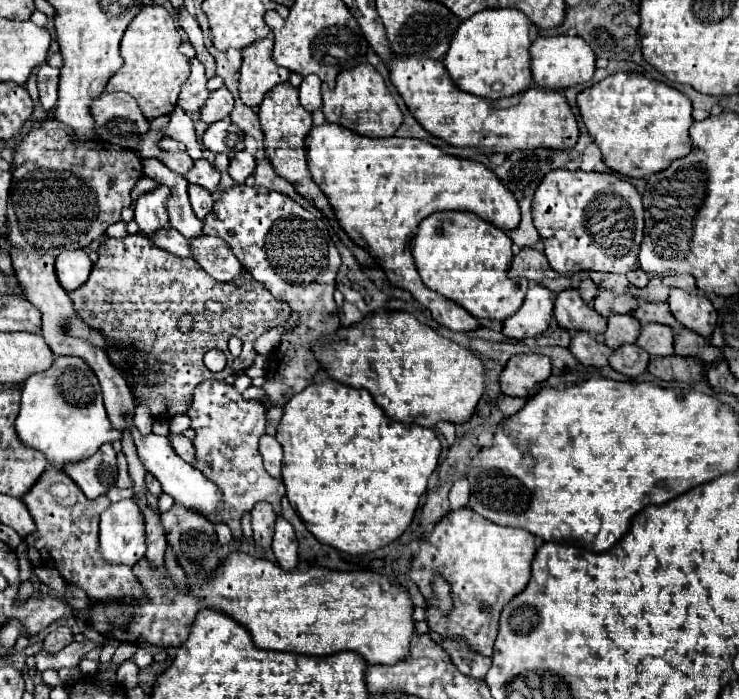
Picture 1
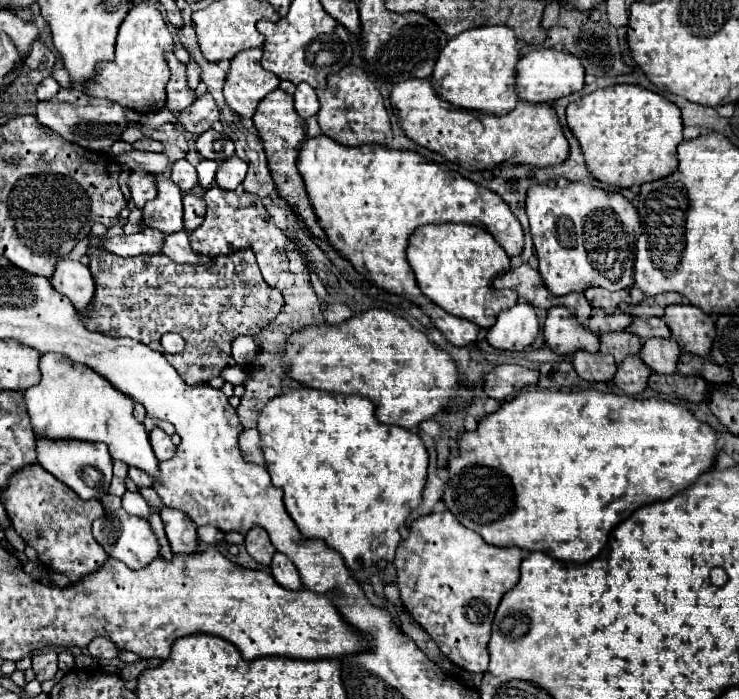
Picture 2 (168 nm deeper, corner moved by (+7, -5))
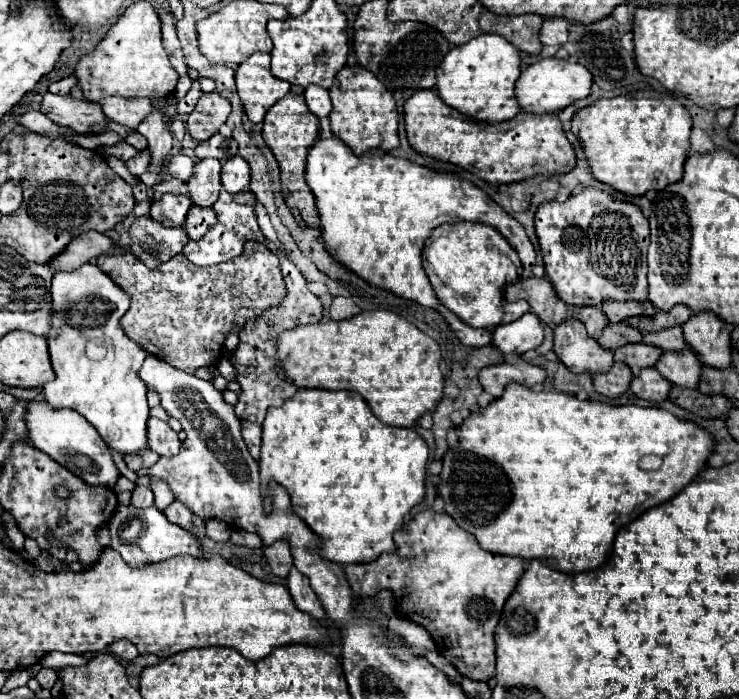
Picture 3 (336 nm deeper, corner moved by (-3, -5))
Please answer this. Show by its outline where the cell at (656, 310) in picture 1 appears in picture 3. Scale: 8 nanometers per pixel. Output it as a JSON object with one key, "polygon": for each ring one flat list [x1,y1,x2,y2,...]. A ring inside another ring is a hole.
{"polygon":[[667,328,667,332,655,332,651,336,645,336,643,342,651,344,651,346,657,346,663,352,679,352,687,346,681,328]]}

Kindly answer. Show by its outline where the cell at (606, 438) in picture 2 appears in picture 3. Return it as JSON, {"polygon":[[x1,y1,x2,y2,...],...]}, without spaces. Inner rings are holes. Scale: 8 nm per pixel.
{"polygon":[[509,382,507,390,503,392,501,398,495,398,489,406,479,408,471,412,461,426,457,426,457,438,459,444,457,448,449,448,443,456,443,470,439,474,439,484,437,484,437,494,443,498,447,506,447,514,467,532,471,532,479,546,491,554,503,554,503,556,519,556,523,560,539,560,541,564,547,564,553,570,565,572,565,574,575,574,575,572,589,572,599,568,607,560,607,552,611,554,611,544,615,540,615,534,623,524,629,524,635,516,643,514,647,508,663,504,663,500,669,500,675,496,679,490,683,490,705,466,711,450,713,450,713,438,697,424,679,420,671,412,663,408,643,408,643,406,611,406,603,402,591,402,591,400,577,400,575,396,549,390,549,392,535,392,531,388,525,388,517,382],[645,454,655,454,663,458,663,464,659,470,645,472,639,470,637,462]]}

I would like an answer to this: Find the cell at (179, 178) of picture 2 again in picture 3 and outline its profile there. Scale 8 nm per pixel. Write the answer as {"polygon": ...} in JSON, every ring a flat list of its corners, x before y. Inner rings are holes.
{"polygon":[[177,154,177,156,171,156,167,166,165,166,165,172,173,178,179,178,179,180,189,180,191,178,191,172,193,172,193,160,189,156,183,156,183,154]]}

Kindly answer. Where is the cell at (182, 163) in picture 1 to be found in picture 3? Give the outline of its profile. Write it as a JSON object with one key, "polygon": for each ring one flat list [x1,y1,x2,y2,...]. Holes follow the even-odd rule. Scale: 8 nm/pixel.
{"polygon":[[119,142,115,146,101,146,99,150,103,156,115,156,115,158,121,158,123,162,127,162,129,158,133,158,137,154,137,150,133,146,129,146,127,142]]}

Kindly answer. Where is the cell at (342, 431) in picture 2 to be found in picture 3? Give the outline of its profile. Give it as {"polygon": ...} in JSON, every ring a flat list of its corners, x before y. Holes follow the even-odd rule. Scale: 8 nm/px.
{"polygon":[[297,390,295,396,291,396,289,400,285,400,281,406,277,408,269,408,267,416,261,424,263,428,263,444,261,444,261,458,259,458,259,468,261,468,261,488,263,488,263,504,265,504,265,512,271,512,271,494,269,494,269,484,275,482,279,486,283,486,291,498,291,510,311,528,313,534,319,536,321,544,319,544,319,554,331,562,337,564,367,564,373,562,379,554,383,552,393,552,395,550,395,542,393,542,393,534,401,528,403,518,409,514,409,510,413,506,417,506,423,496,425,496,425,464,427,464,427,456,429,456,429,448,425,444,425,440,421,436,417,436,417,432,413,428,395,428,395,426,387,426,383,422,379,422,373,412,369,410,367,402,355,394,355,392,347,392,347,390,339,390,339,392,331,392,331,390]]}

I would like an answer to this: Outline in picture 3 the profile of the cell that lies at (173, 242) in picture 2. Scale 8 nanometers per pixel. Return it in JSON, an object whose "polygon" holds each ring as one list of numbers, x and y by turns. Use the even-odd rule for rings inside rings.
{"polygon":[[149,216,135,218,127,230,131,238,131,254,147,268,157,268,159,264,177,256,189,242,183,228,169,228]]}

